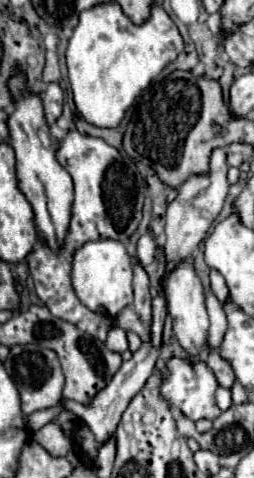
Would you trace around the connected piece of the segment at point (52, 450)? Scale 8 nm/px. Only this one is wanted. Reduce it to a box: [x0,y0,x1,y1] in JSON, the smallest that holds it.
[33,422,71,456]

